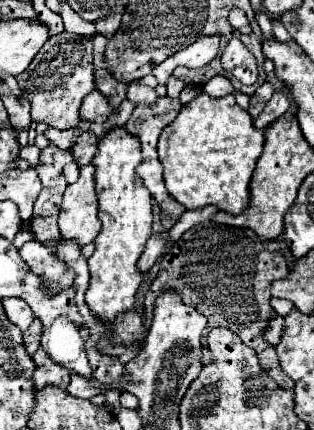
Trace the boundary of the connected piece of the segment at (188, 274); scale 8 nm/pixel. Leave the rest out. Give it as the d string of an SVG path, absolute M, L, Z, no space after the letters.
M202 223L188 229L178 243L160 259L160 273L156 281L150 285L150 291L144 297L144 335L148 333L154 301L162 289L174 289L182 295L186 303L196 307L202 315L206 315L208 325L206 333L202 333L202 343L206 343L208 331L214 327L232 329L242 343L256 351L262 369L282 387L292 389L294 381L282 373L278 365L276 351L264 341L262 333L272 317L270 309L270 283L274 279L284 279L288 275L288 263L282 257L278 241L260 241L258 235L250 229L234 229L218 223Z

